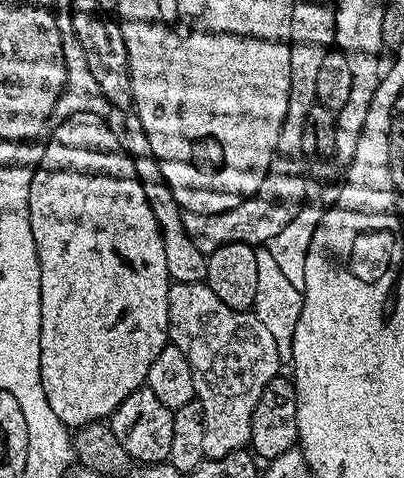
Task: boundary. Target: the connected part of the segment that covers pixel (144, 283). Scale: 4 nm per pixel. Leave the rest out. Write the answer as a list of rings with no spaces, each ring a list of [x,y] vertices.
[[[80,112],[57,123],[54,131],[49,131],[45,139],[46,147],[40,150],[37,159],[37,169],[32,176],[30,185],[30,223],[32,224],[32,240],[36,240],[36,252],[40,264],[40,376],[44,384],[44,396],[51,406],[52,412],[60,416],[60,420],[68,428],[87,426],[89,422],[100,422],[109,419],[114,409],[125,398],[132,396],[142,386],[146,385],[148,368],[156,356],[166,345],[170,336],[168,324],[168,292],[171,279],[168,274],[167,261],[164,256],[164,240],[156,217],[149,207],[148,199],[144,196],[144,188],[137,178],[134,158],[122,148],[115,128],[106,123],[107,119],[101,114]]]

